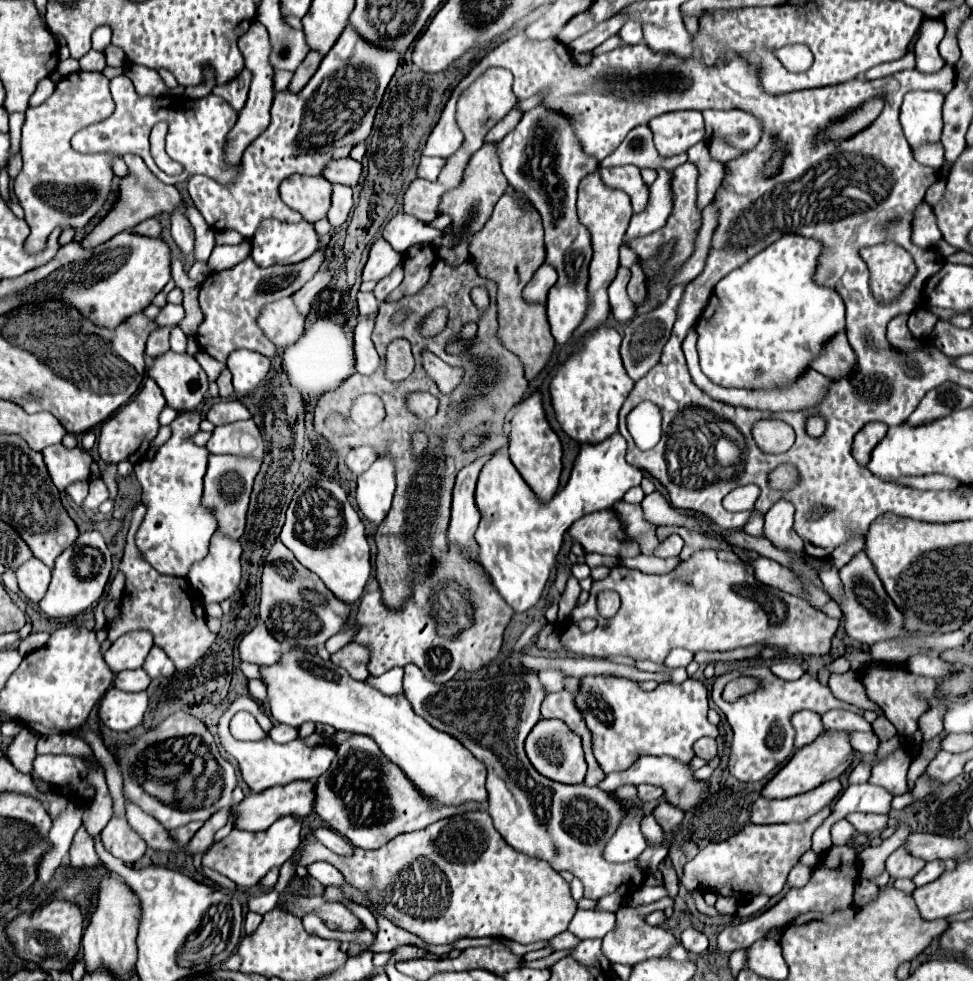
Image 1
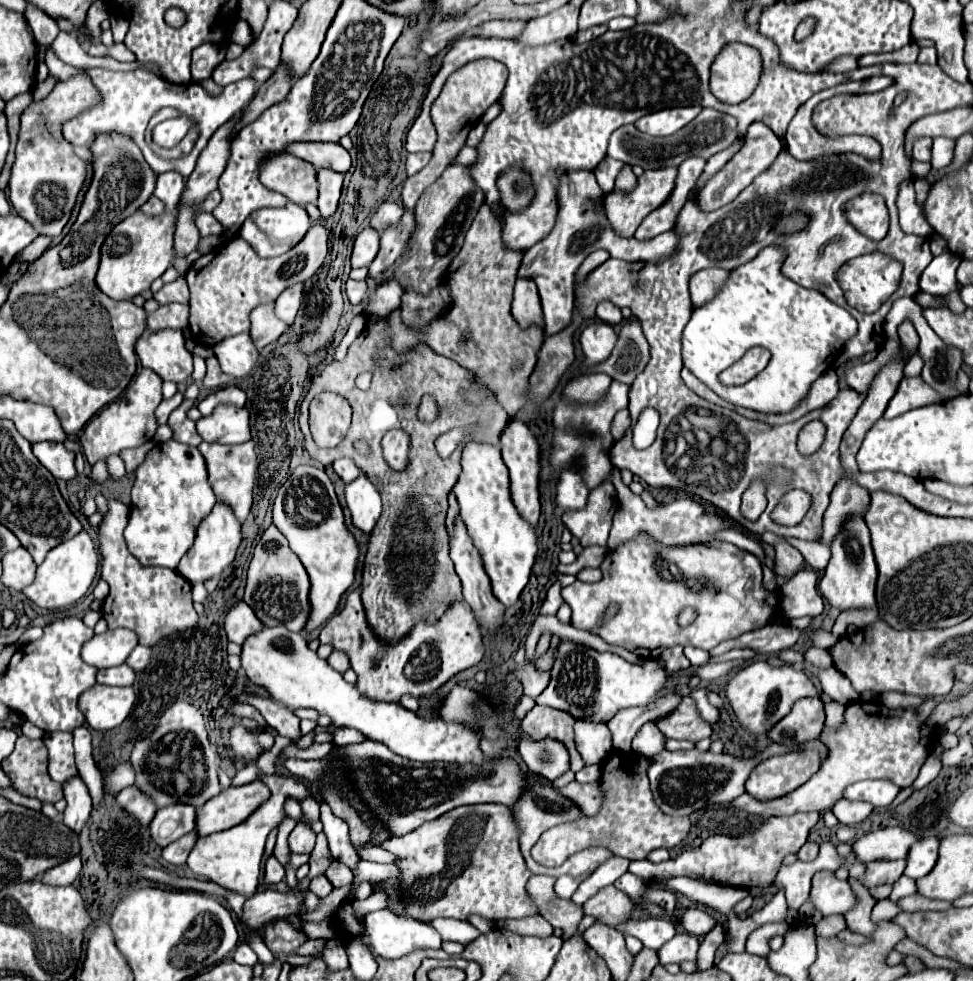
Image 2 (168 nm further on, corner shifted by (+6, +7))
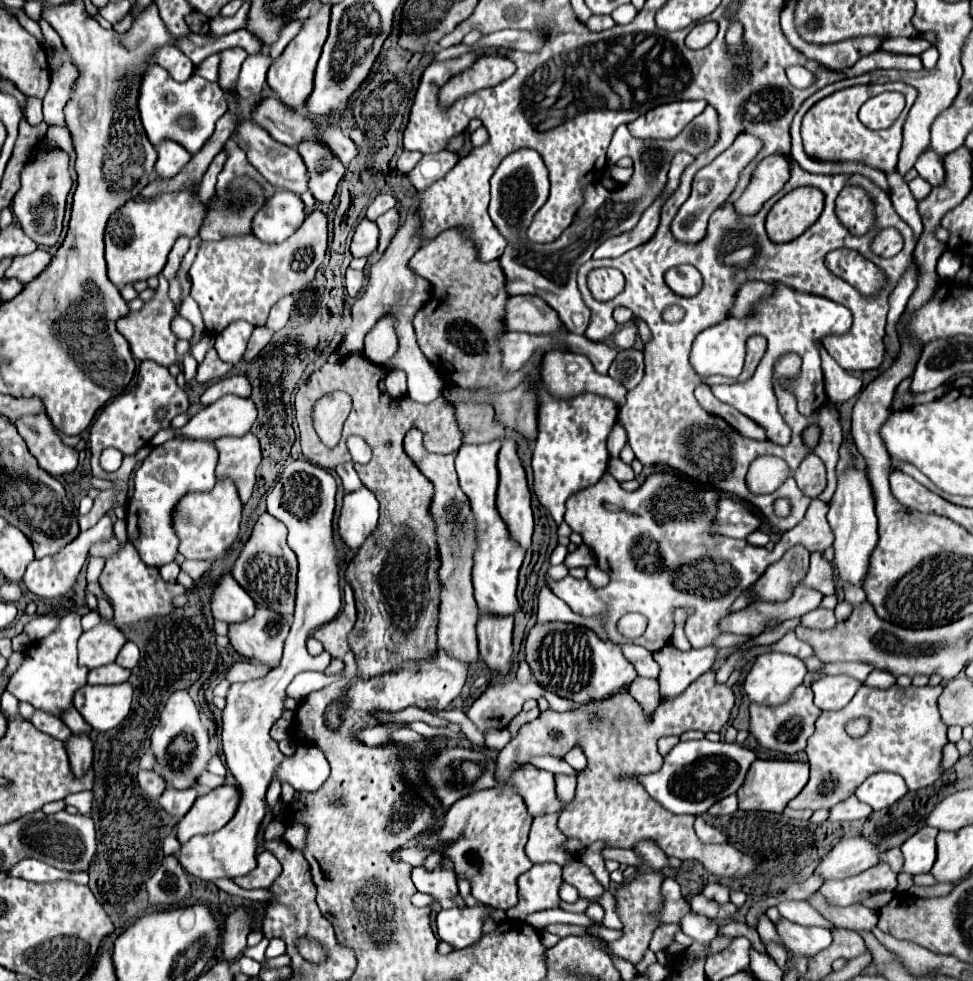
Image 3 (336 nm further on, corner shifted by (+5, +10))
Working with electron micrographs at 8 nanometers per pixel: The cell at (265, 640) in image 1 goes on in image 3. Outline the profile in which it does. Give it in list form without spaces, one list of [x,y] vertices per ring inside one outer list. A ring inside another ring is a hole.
[[[223,574],[215,586],[211,596],[211,614],[213,618],[231,622],[241,622],[255,612],[253,598],[235,582],[231,574]]]

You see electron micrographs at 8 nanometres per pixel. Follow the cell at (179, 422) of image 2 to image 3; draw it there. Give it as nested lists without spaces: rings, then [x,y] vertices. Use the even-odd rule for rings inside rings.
[[[151,360],[141,362],[141,366],[139,366],[139,384],[137,384],[135,392],[133,392],[133,394],[121,394],[121,396],[117,396],[115,400],[111,400],[111,402],[101,410],[101,414],[97,416],[97,420],[95,420],[93,426],[91,426],[91,432],[89,432],[91,474],[93,474],[95,478],[110,481],[114,479],[128,481],[136,463],[144,460],[150,454],[153,447],[150,444],[145,446],[145,444],[153,438],[153,434],[155,434],[157,430],[161,430],[163,426],[167,428],[167,426],[169,426],[169,420],[186,412],[189,405],[187,394],[177,386],[175,378],[169,374],[169,370],[167,370],[165,366],[155,364],[155,362],[151,362]],[[159,408],[165,408],[165,410],[169,412],[169,416],[163,418],[163,420],[159,420],[159,418],[157,418],[157,410],[159,410]],[[111,446],[117,448],[117,450],[121,450],[123,454],[131,454],[131,456],[124,457],[114,477],[109,477],[109,474],[106,473],[99,464],[101,452],[103,452],[105,448],[111,448]]]

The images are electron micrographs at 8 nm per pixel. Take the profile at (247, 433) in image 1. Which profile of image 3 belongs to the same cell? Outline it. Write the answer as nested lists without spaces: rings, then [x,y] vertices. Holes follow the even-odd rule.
[[[227,394],[227,396],[219,398],[217,402],[213,402],[211,406],[205,406],[203,410],[199,410],[183,428],[179,428],[179,430],[175,430],[175,428],[159,430],[151,438],[151,444],[159,446],[159,444],[163,444],[171,438],[177,438],[177,436],[187,436],[187,438],[195,438],[195,440],[217,440],[221,436],[243,436],[251,430],[255,418],[257,418],[257,410],[255,410],[255,404],[253,404],[251,398],[241,398],[241,396],[235,396],[235,394]]]

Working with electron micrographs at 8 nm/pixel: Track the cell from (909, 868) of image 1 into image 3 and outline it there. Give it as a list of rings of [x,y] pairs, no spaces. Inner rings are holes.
[[[877,864],[857,876],[843,878],[843,880],[831,880],[823,882],[819,888],[821,896],[831,906],[853,906],[859,904],[863,898],[867,898],[869,892],[891,892],[897,894],[897,874],[891,872],[889,866]]]

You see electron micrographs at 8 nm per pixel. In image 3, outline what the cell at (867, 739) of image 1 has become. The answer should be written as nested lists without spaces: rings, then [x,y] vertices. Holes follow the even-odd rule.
[[[847,674],[837,676],[823,676],[811,684],[811,690],[815,694],[815,704],[821,710],[841,710],[849,704],[849,700],[859,690],[861,682]]]

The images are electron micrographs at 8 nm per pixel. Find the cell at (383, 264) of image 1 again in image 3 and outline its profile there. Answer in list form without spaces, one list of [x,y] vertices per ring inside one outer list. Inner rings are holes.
[[[367,218],[361,220],[355,234],[353,234],[353,240],[351,240],[351,254],[355,258],[371,256],[371,252],[377,250],[377,238],[379,238],[377,224]]]

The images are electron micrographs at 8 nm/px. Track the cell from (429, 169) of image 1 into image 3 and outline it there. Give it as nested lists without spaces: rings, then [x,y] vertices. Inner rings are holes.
[[[403,150],[403,154],[397,158],[397,170],[403,172],[403,174],[411,172],[421,156],[423,156],[421,152],[407,152],[407,150]]]

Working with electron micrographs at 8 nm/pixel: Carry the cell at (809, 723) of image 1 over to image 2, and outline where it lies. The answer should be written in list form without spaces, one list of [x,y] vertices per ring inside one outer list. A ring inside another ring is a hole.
[[[818,697],[798,699],[792,711],[768,733],[774,743],[804,743],[818,739],[824,727],[824,703]]]

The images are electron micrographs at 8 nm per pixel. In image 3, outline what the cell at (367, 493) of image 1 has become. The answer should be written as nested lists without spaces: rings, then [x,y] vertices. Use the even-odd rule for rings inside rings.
[[[365,486],[357,492],[345,494],[343,508],[337,522],[339,538],[349,546],[353,552],[361,548],[361,544],[371,536],[377,526],[377,498]]]

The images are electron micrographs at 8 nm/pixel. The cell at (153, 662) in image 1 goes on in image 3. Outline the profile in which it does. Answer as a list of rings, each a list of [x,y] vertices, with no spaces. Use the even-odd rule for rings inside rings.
[[[127,642],[121,652],[117,654],[117,660],[115,660],[119,666],[123,668],[133,668],[137,662],[139,662],[139,648],[133,644],[133,642]]]

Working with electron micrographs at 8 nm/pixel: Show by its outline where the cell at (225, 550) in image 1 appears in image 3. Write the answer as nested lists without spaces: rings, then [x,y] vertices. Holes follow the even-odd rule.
[[[217,478],[209,492],[185,494],[173,510],[173,530],[179,538],[179,552],[191,560],[217,560],[239,536],[241,500],[231,478]]]

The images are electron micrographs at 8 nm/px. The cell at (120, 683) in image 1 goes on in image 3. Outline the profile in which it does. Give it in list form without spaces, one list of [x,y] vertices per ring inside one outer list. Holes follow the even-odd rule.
[[[107,664],[91,670],[87,684],[121,684],[121,682],[127,682],[129,674],[131,672],[127,668],[121,668],[117,664]]]

